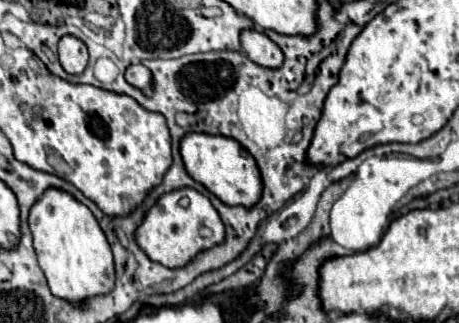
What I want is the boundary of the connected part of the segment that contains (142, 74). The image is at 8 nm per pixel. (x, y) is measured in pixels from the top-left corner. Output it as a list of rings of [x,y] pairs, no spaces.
[[[131,64],[131,66],[125,70],[125,80],[127,80],[133,88],[139,88],[139,90],[151,90],[151,88],[153,88],[151,72],[149,72],[143,64]]]

